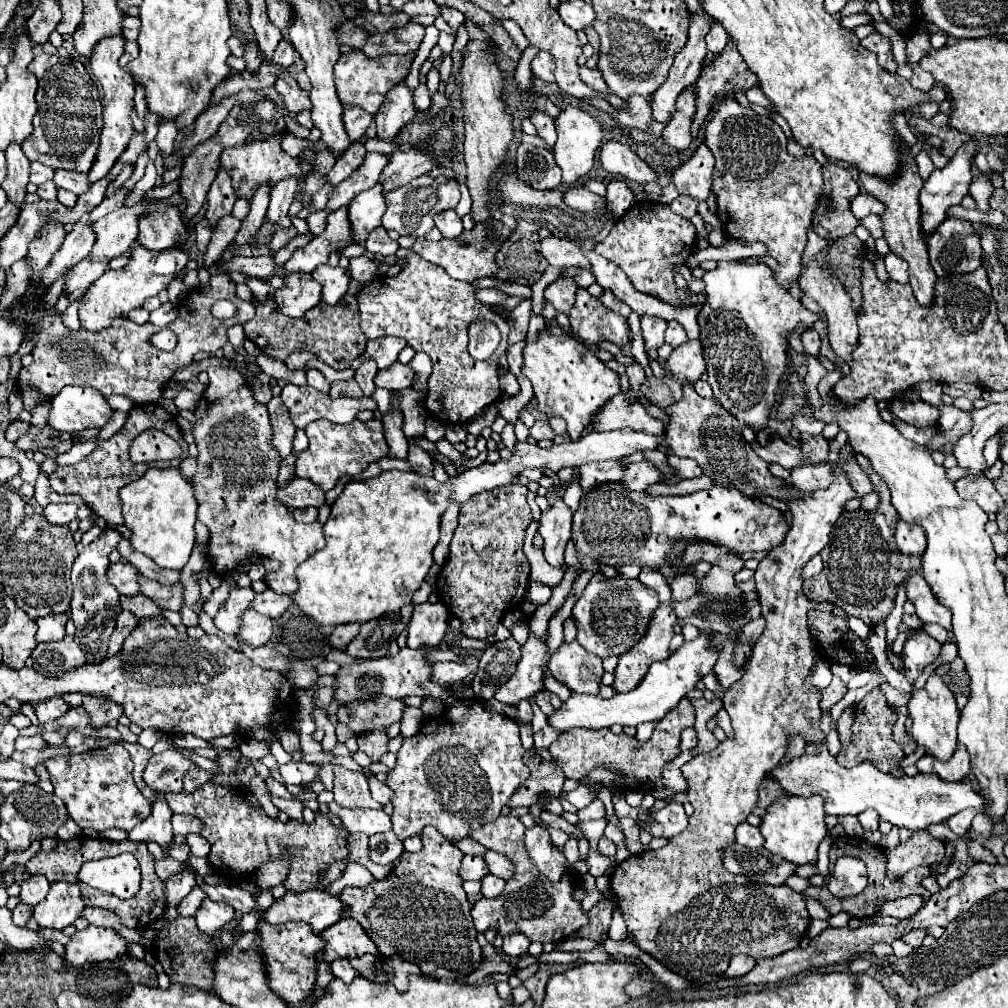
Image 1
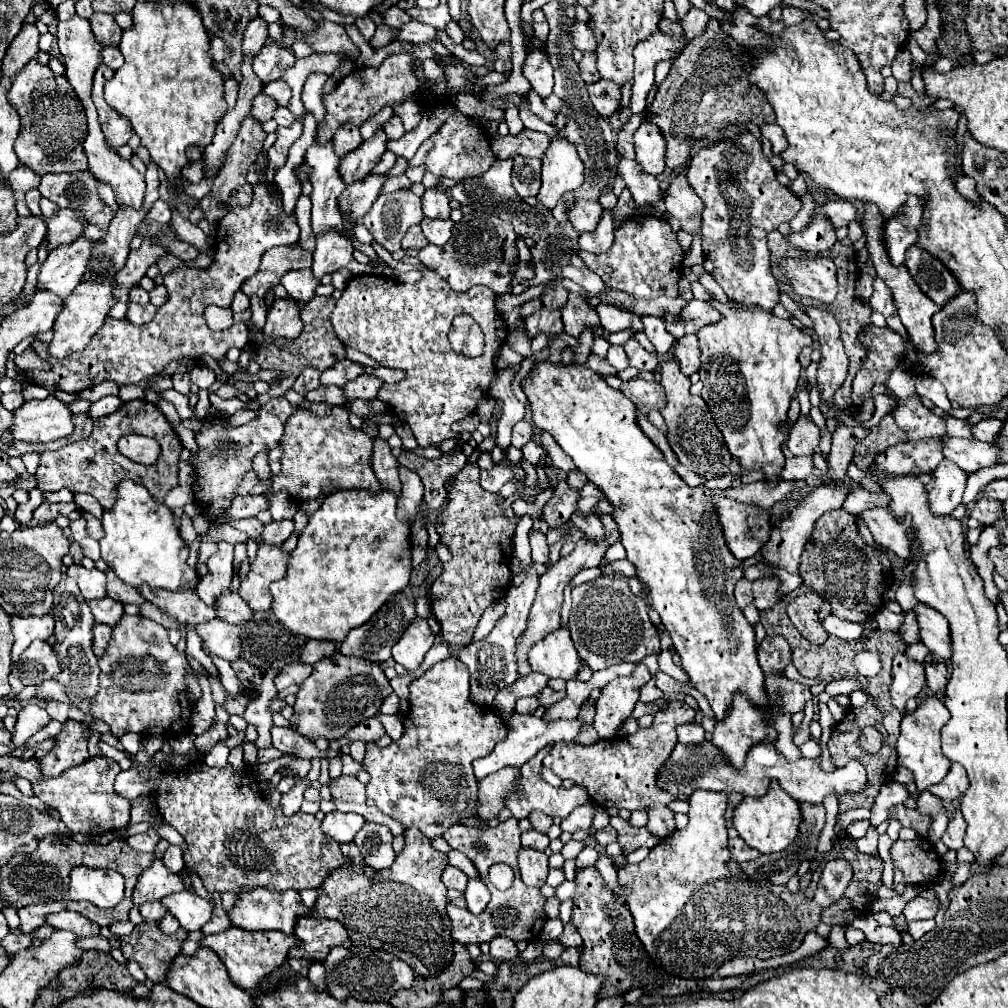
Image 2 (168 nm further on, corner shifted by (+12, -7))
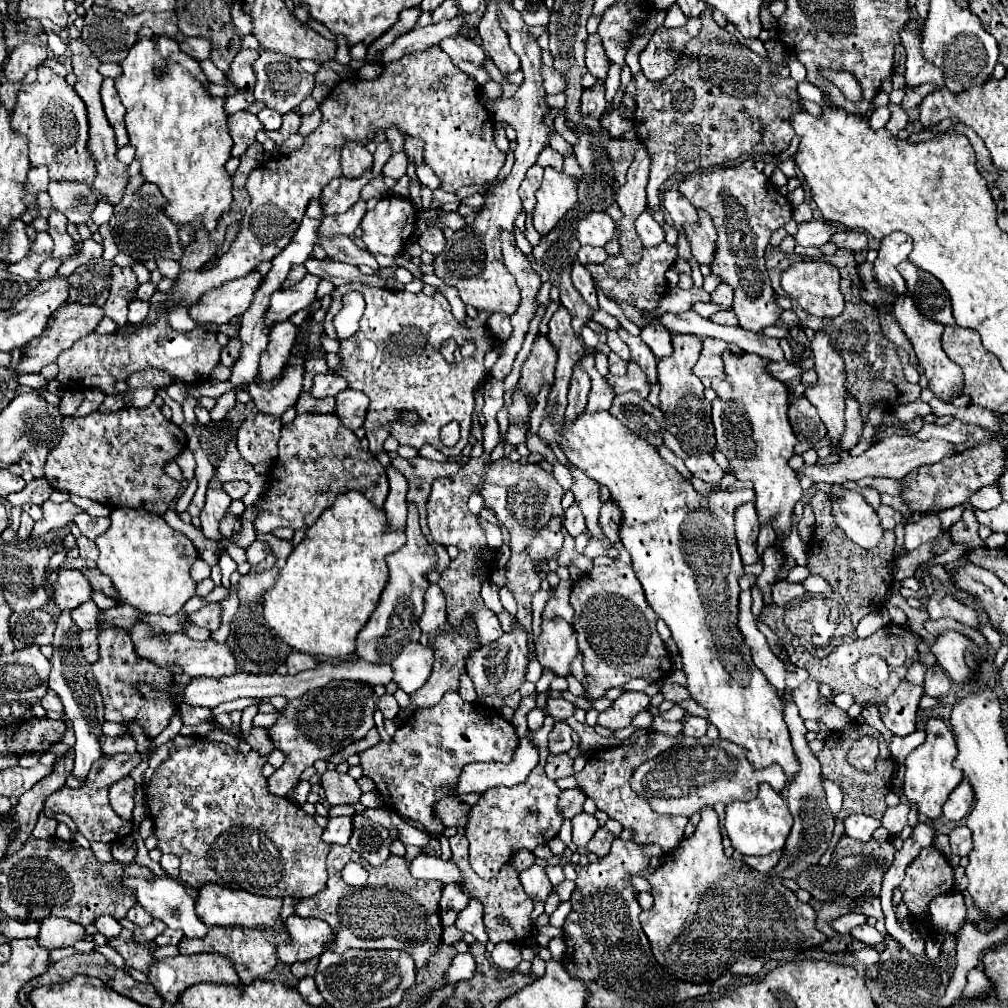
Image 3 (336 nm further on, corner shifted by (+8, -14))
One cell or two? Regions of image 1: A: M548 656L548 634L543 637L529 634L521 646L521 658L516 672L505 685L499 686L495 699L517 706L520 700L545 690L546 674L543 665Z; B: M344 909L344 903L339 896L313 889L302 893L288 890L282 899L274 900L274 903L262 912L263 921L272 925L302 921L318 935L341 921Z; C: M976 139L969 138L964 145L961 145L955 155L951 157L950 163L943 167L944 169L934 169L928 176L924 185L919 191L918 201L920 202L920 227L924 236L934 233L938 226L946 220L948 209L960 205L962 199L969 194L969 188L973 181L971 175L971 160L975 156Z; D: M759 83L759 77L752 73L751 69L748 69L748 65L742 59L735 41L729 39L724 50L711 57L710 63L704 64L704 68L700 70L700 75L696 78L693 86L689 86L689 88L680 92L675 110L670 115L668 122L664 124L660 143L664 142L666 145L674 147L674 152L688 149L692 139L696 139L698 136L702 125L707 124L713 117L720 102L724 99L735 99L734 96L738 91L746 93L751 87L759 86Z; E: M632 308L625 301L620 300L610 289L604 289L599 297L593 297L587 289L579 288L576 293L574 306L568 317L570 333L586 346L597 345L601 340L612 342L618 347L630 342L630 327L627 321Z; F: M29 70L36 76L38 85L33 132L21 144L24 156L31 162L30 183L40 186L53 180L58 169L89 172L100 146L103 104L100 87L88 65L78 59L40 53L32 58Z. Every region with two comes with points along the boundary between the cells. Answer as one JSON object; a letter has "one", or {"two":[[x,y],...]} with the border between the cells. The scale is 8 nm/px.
{"A":"one","B":"one","C":"one","D":{"two":[[693,86],[695,111],[690,126],[690,135],[693,138]]},"E":{"two":[[597,297],[608,308],[626,317]]},"F":{"two":[[31,162],[39,161],[54,170]]}}

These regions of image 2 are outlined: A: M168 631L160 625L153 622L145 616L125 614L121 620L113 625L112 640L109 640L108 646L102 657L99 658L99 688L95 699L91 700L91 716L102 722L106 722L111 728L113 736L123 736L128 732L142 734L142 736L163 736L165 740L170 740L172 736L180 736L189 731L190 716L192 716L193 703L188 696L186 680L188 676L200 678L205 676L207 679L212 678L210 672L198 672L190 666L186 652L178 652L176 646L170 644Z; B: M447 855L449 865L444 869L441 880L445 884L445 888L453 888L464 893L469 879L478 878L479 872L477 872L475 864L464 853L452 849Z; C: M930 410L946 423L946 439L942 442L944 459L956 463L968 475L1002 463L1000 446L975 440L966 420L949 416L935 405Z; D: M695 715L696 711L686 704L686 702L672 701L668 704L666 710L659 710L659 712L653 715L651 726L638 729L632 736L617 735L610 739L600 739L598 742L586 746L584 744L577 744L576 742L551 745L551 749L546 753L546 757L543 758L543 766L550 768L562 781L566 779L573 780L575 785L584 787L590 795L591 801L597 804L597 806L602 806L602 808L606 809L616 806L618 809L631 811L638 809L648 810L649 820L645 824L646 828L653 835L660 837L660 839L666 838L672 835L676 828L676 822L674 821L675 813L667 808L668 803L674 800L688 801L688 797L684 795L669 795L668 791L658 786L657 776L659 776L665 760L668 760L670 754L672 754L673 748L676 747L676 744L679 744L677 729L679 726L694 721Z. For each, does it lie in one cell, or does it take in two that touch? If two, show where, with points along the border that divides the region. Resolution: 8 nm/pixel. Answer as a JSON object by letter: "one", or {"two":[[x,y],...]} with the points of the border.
{"A":"one","B":{"two":[[449,865],[458,868],[469,878]]},"C":{"two":[[946,437],[959,436],[973,439]]},"D":"one"}

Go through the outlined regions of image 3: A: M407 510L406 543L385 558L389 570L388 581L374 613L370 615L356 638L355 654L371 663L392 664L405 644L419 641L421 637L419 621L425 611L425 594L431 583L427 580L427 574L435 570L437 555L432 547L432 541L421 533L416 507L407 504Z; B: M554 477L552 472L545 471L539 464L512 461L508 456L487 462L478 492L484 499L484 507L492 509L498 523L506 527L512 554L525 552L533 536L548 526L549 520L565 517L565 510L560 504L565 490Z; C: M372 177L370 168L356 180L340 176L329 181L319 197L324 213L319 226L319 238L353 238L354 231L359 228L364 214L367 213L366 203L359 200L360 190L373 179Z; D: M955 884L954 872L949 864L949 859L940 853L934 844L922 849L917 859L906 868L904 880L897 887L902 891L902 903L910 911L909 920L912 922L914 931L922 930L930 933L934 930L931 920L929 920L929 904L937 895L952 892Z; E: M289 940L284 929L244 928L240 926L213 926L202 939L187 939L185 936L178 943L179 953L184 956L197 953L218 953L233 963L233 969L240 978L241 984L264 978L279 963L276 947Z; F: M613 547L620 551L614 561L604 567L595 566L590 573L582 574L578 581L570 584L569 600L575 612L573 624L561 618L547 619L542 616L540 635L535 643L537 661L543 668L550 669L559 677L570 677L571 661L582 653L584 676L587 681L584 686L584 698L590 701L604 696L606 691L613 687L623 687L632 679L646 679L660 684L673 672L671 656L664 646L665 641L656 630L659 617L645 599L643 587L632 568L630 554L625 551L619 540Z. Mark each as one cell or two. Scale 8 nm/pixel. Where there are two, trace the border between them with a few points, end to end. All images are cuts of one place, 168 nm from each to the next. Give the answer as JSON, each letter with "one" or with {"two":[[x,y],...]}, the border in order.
{"A":"one","B":"one","C":{"two":[[359,200],[338,214],[326,214],[324,216]]},"D":"one","E":"one","F":{"two":[[573,624],[576,638],[579,652]]}}

